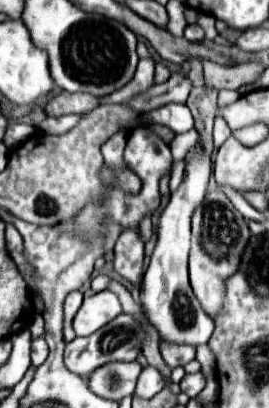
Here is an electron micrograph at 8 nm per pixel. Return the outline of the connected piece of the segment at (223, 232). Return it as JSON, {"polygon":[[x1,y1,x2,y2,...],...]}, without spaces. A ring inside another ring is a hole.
{"polygon":[[221,190,207,192,205,204,201,204,193,214,189,278,191,278,191,288,193,288,201,308,213,320,223,310,225,282,239,270,249,238,251,238,251,232,247,228,247,222,239,214,239,210,231,204,231,200],[205,208,207,208,207,220,205,220]]}

